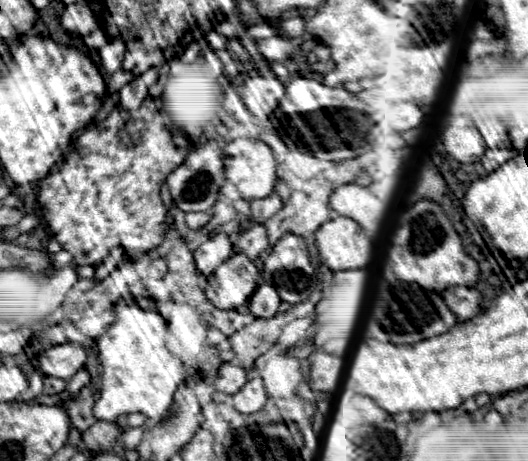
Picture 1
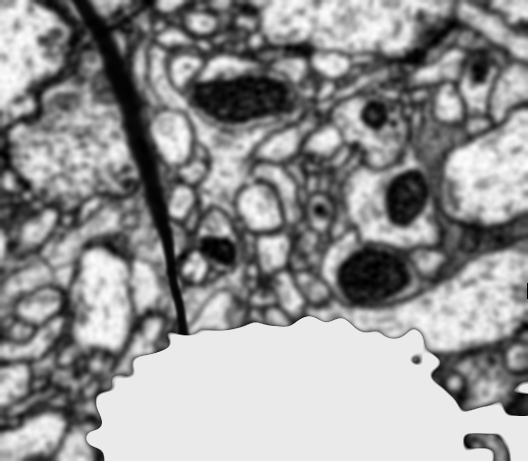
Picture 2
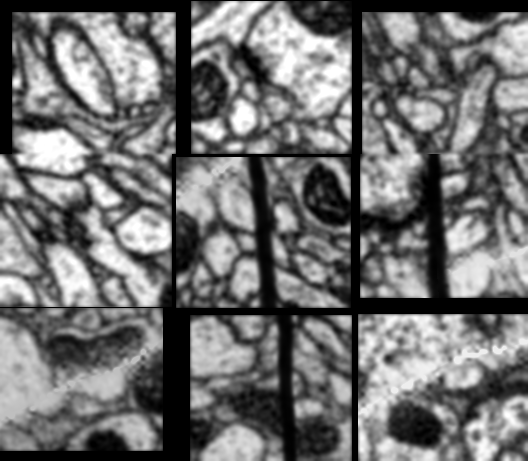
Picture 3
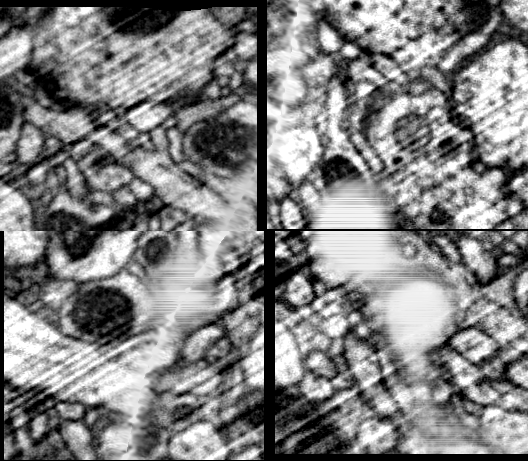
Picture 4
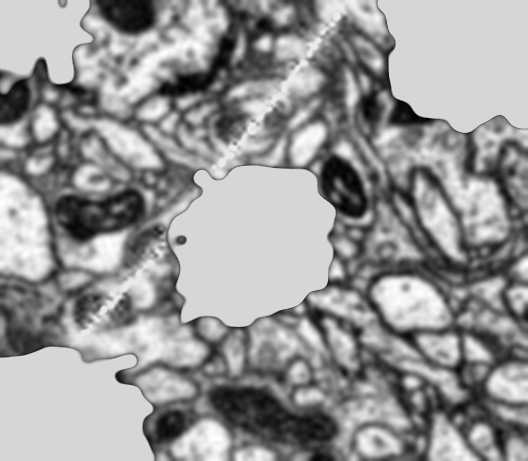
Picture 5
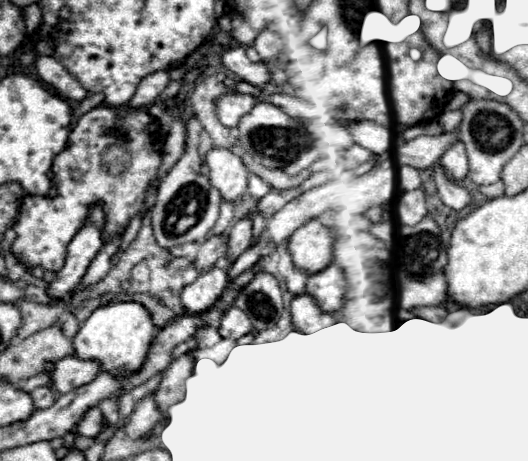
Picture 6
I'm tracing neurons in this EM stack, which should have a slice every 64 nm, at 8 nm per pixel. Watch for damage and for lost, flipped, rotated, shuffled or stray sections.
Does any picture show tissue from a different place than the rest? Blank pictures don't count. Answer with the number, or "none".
none

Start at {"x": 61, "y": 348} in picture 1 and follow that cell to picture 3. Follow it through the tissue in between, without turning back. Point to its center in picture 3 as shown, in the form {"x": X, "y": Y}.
{"x": 66, "y": 194}

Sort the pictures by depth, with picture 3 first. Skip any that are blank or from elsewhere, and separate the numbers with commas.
3, 5, 6, 4, 2, 1

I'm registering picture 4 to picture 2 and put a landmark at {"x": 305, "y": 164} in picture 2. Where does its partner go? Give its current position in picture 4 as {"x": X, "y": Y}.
{"x": 162, "y": 212}

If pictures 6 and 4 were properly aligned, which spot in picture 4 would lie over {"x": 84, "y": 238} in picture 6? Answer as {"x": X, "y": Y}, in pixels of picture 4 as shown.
{"x": 441, "y": 211}

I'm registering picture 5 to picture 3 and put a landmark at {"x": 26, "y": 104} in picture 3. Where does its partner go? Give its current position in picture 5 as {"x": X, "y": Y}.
{"x": 380, "y": 244}

